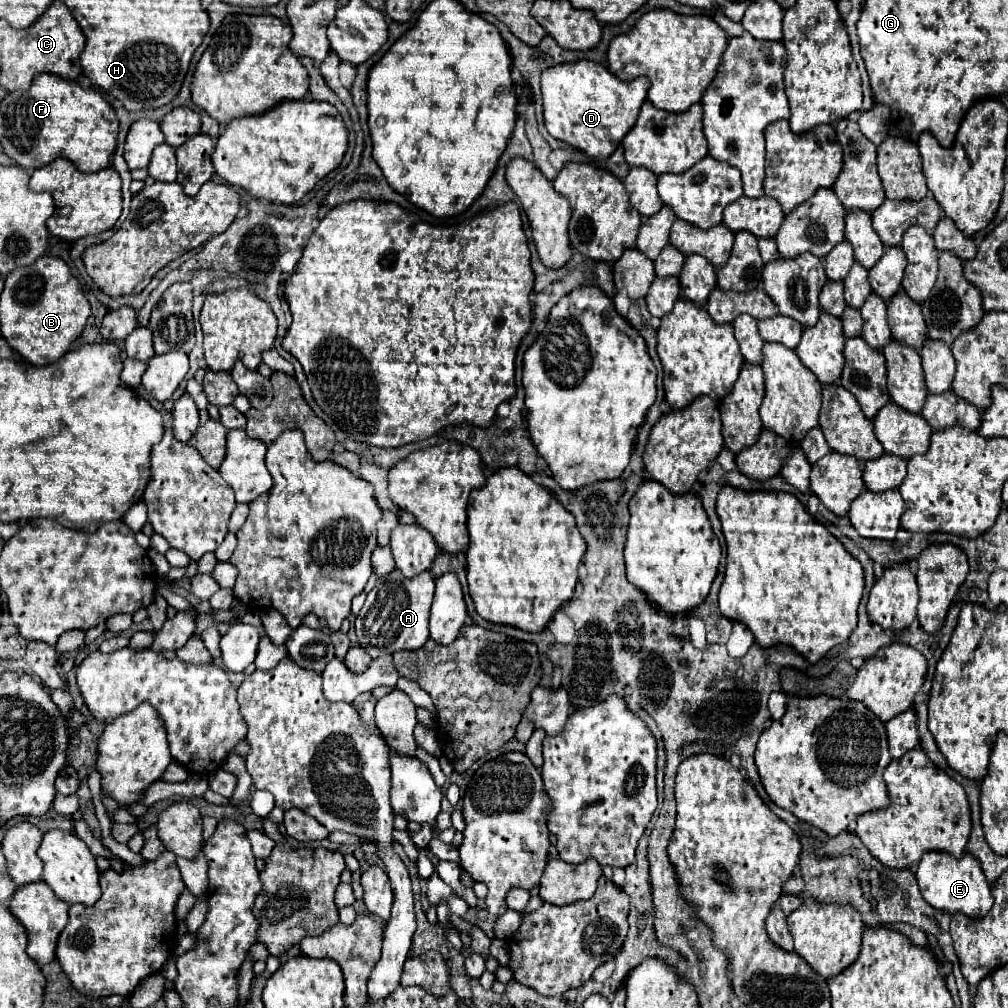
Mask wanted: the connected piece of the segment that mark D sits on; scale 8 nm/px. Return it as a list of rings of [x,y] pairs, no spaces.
[[[591,60],[553,66],[541,74],[545,128],[553,138],[563,140],[601,162],[615,152],[627,130],[635,124],[639,108],[647,100],[647,90],[649,78],[639,76],[625,82],[613,76],[603,64]]]

